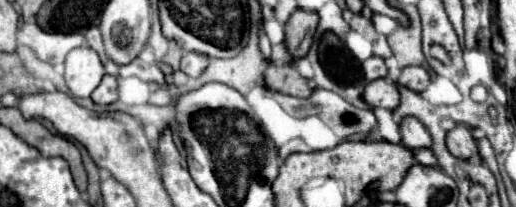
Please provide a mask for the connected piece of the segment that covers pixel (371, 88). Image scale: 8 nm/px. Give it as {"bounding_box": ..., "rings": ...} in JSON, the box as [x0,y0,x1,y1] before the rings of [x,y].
{"bounding_box":[363,78,401,110],"rings":[[[379,78],[379,80],[369,82],[363,92],[363,98],[371,108],[387,108],[387,110],[395,110],[401,102],[397,84],[387,78]]]}

